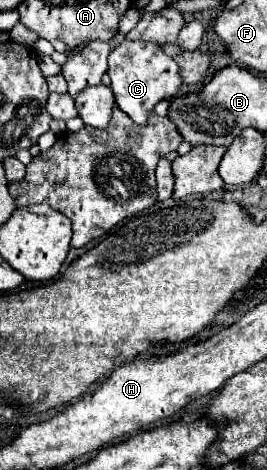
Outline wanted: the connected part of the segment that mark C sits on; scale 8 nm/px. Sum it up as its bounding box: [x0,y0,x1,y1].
[108,40,182,124]

